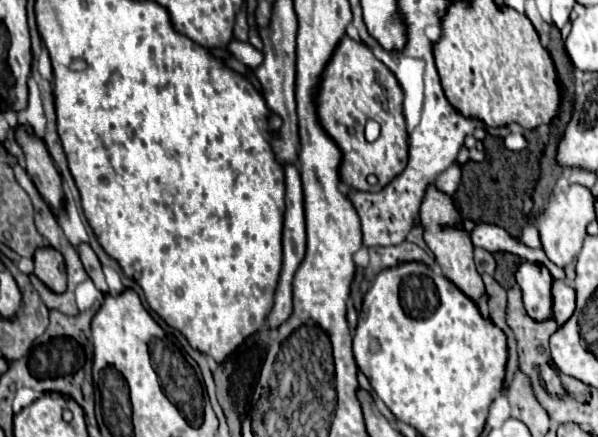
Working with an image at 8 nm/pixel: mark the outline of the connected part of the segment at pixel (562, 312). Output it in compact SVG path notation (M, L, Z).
M554 280L552 298L554 298L554 306L552 306L554 308L554 322L558 326L564 326L576 310L576 290L560 280Z

